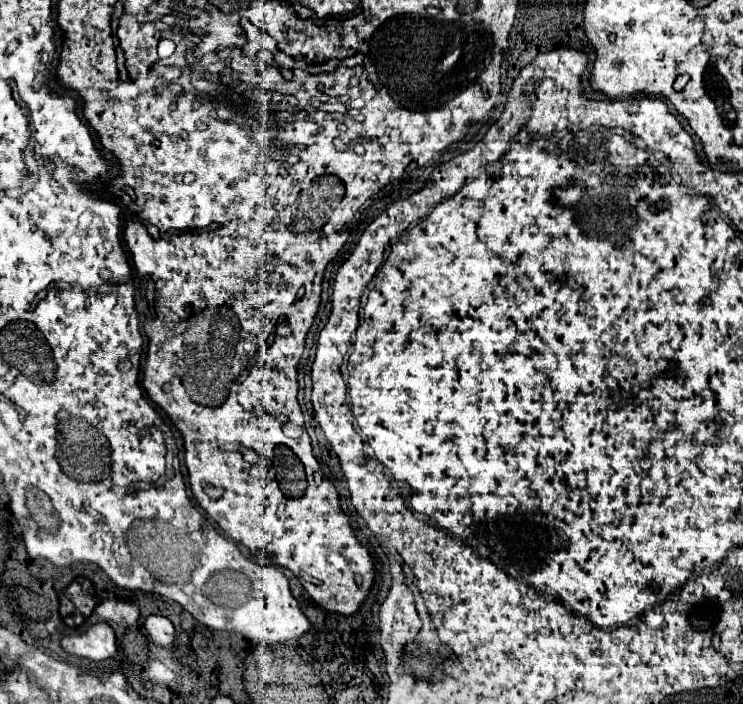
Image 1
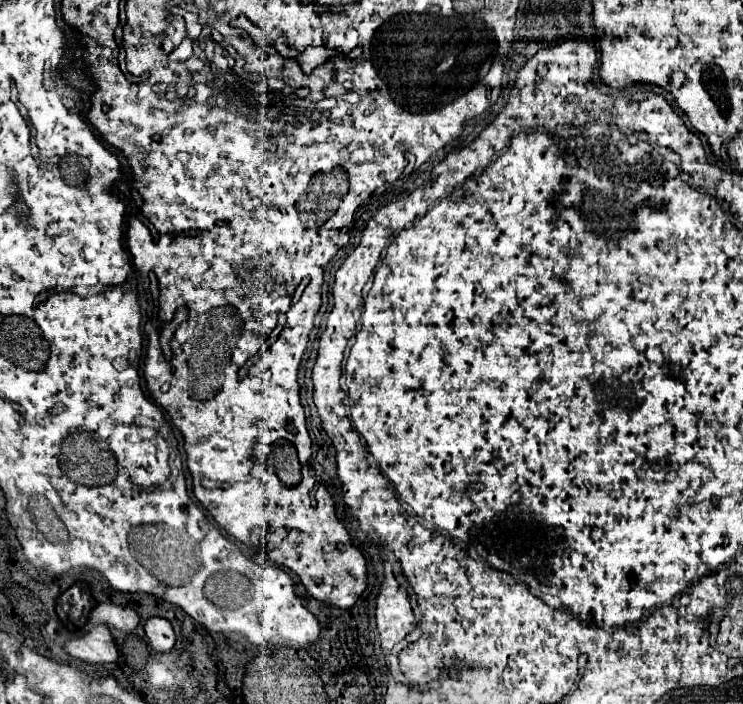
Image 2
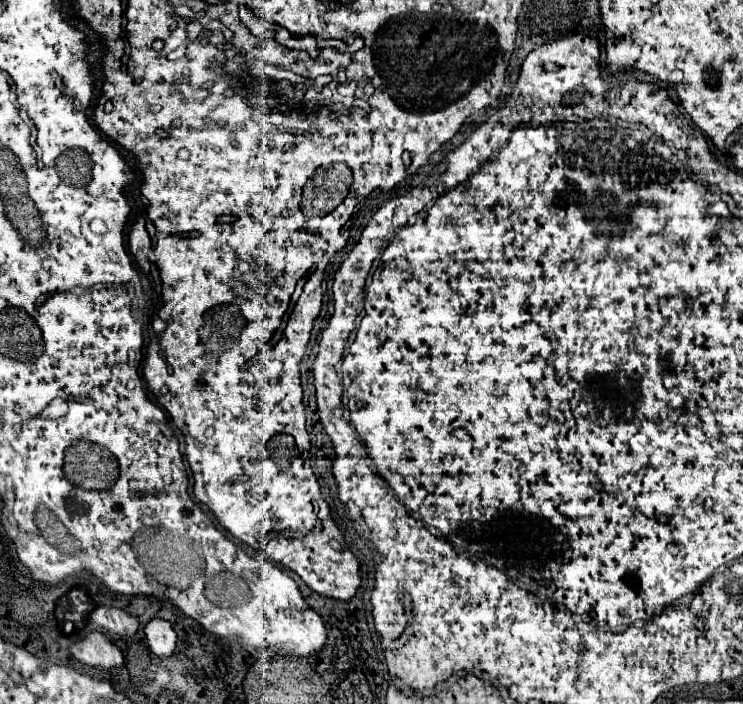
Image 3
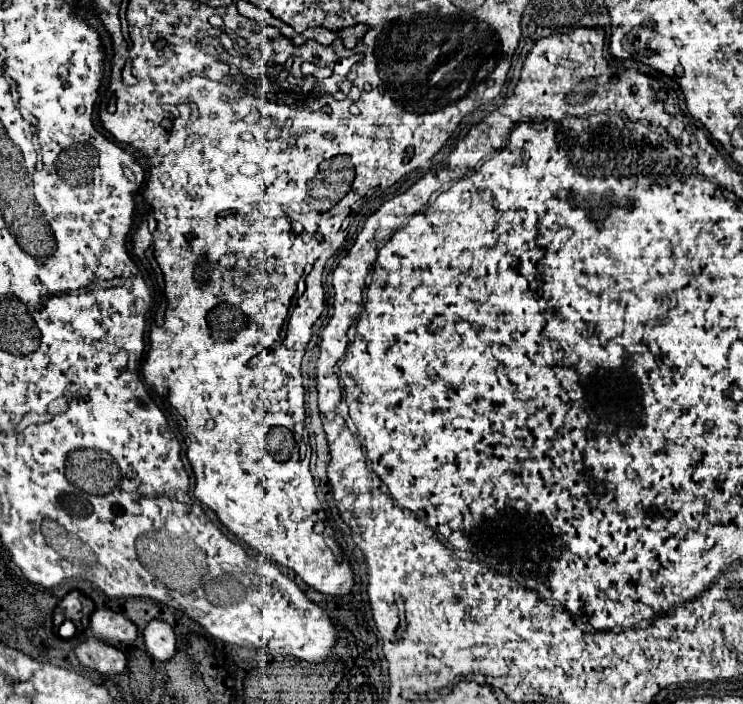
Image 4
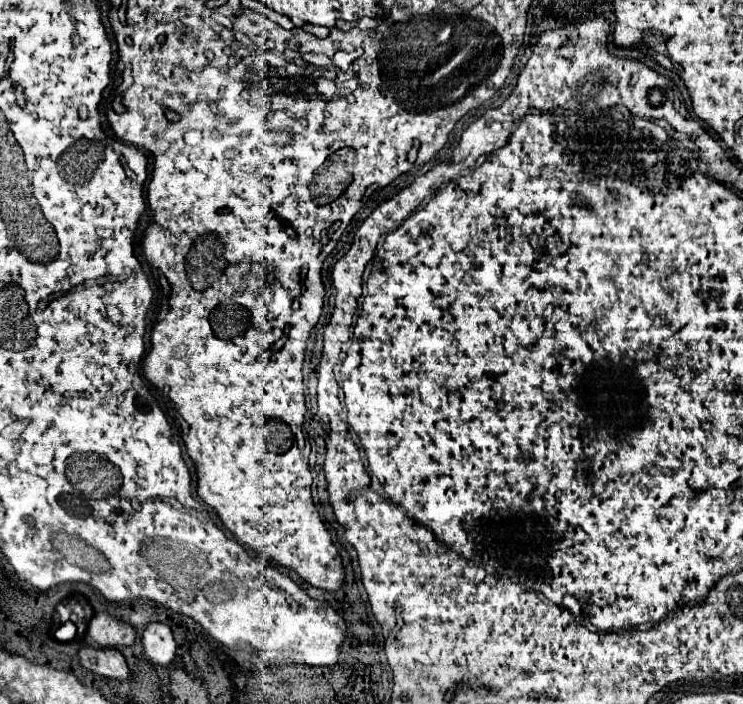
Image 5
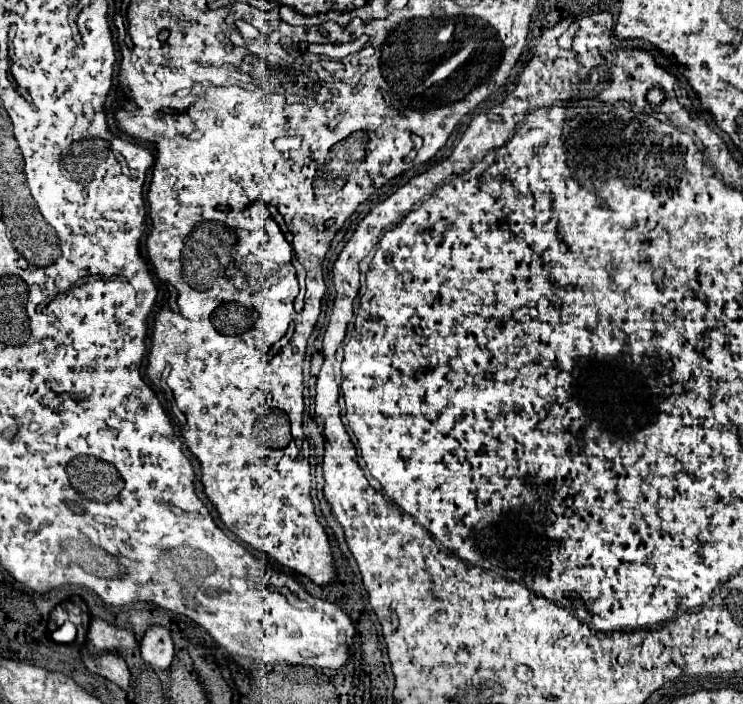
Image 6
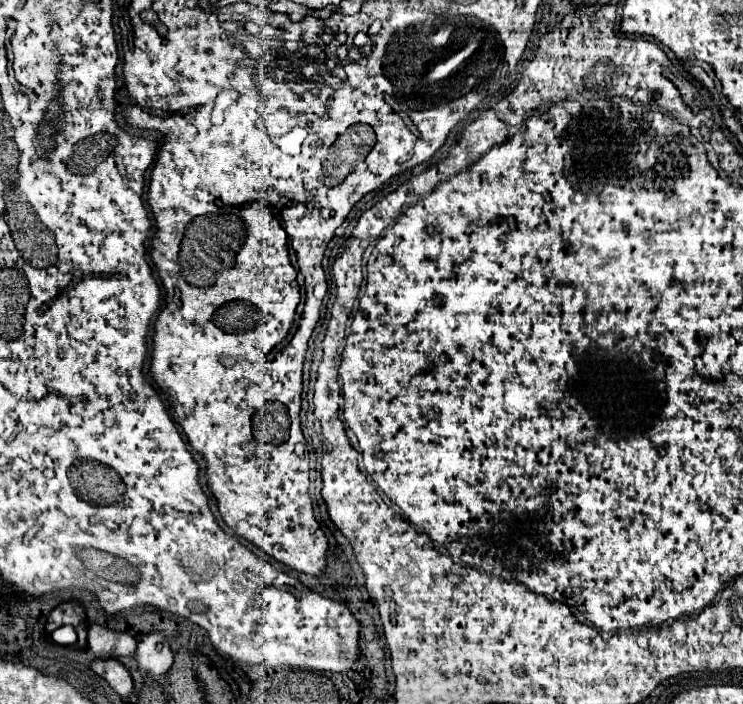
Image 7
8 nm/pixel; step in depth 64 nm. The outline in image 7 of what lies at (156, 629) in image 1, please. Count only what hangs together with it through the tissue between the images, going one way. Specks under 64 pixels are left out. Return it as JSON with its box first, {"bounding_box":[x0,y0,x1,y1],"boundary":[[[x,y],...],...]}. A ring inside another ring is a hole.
{"bounding_box":[136,632,172,678],"boundary":[[[152,632],[138,642],[136,648],[138,668],[146,670],[154,678],[160,678],[172,666],[172,652],[166,638],[160,632]]]}

